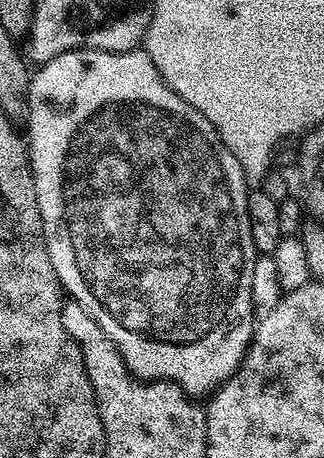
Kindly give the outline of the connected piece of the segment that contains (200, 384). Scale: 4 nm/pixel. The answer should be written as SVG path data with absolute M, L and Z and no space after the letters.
M138 47L126 53L72 49L44 62L38 69L41 70L32 74L29 89L27 152L45 232L45 246L62 290L72 300L78 301L92 315L95 323L99 323L99 327L103 327L106 335L116 343L126 367L134 377L146 381L172 381L193 399L212 394L241 366L255 328L252 272L255 271L259 254L251 239L250 190L240 163L223 144L216 127L207 123L207 119L199 115L191 103L185 102L164 81L144 48Z

